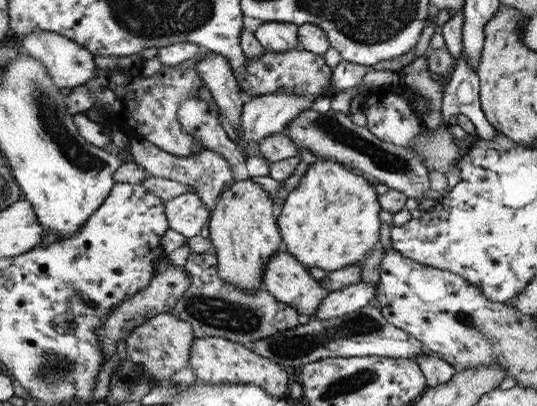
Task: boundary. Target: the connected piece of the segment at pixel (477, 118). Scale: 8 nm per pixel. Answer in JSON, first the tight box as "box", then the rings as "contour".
{"box":[442,54,497,140],"contour":[[[460,54],[454,72],[448,77],[448,86],[442,100],[442,113],[446,120],[452,115],[466,116],[475,125],[477,137],[494,140],[497,129],[486,119],[479,98],[479,75]]]}

